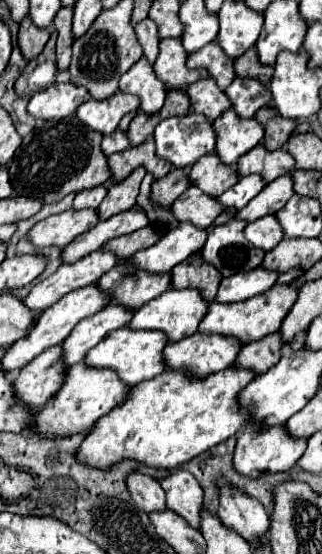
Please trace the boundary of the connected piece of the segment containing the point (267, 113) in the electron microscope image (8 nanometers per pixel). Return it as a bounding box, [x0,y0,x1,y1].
[255,105,297,151]

